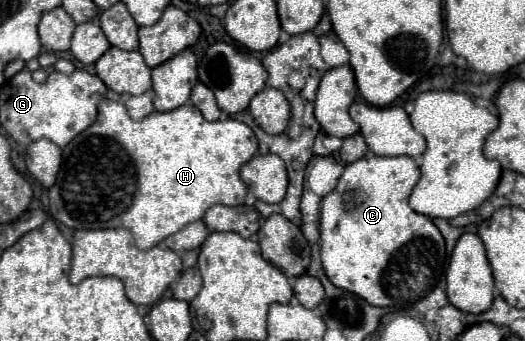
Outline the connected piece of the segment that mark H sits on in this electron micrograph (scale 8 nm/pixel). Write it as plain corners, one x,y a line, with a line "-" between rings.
103,99
99,103
97,121
63,149
63,169
59,171
55,187
49,189
51,217
71,229
125,227
133,231
139,249
149,249
187,223
203,219
211,205
243,205
247,185
241,181
239,169
257,150
257,137
251,127
233,117
225,121
207,121
191,103
189,107
181,105
165,113
153,111
141,121
133,121
123,103

